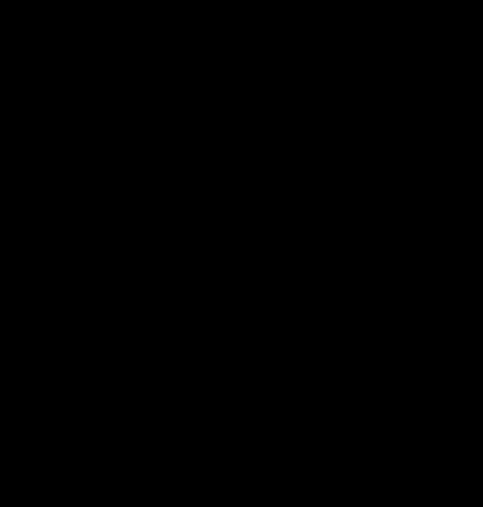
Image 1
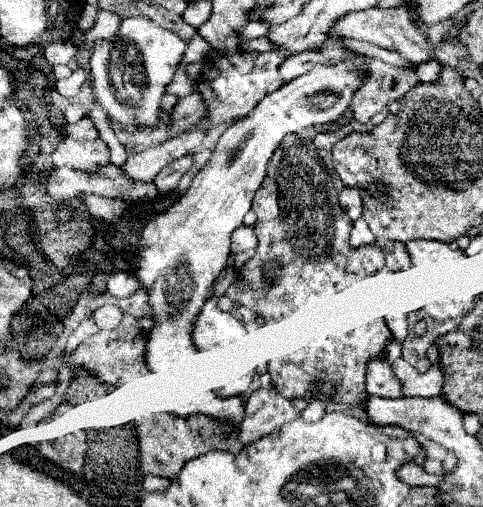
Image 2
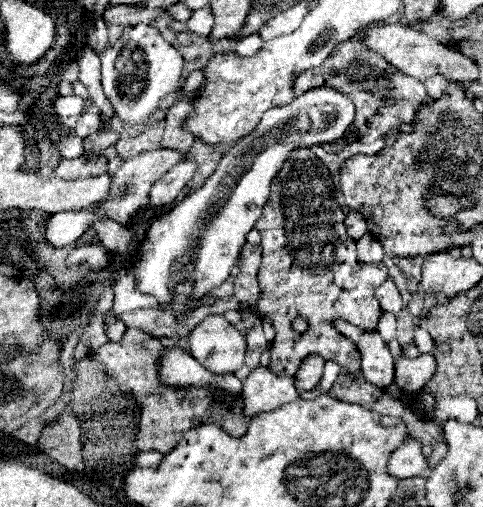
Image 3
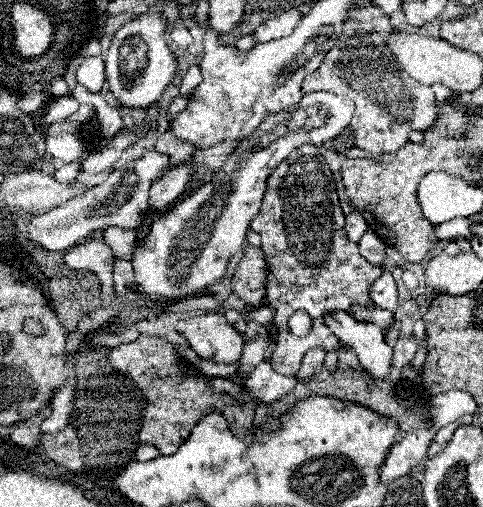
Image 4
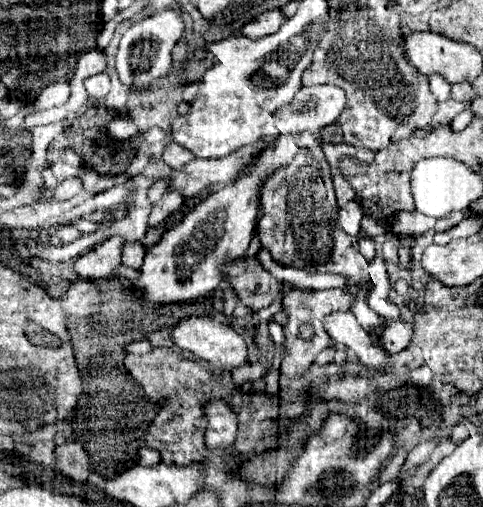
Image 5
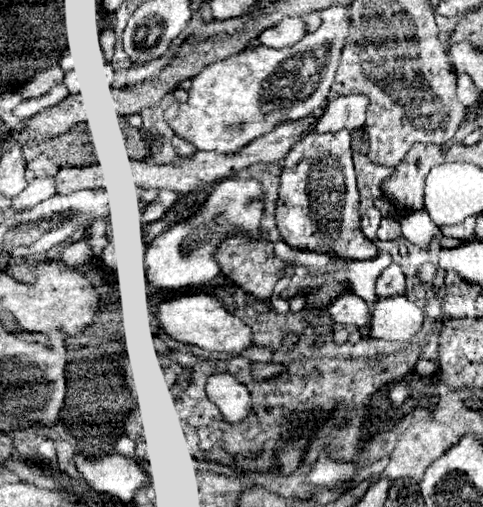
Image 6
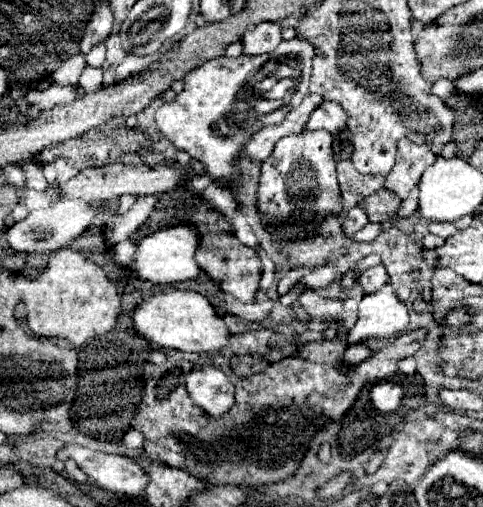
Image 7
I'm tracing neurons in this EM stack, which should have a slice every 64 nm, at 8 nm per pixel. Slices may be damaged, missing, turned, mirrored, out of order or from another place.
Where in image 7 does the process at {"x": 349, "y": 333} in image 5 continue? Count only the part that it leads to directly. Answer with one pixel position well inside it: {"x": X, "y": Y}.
{"x": 319, "y": 309}

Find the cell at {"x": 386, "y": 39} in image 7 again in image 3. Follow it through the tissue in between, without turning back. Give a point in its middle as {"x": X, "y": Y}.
{"x": 385, "y": 100}

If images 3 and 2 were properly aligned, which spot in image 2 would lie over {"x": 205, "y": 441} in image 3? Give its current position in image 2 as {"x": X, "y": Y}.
{"x": 212, "y": 463}

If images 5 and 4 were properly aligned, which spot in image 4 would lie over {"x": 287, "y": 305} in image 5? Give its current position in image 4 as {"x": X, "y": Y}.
{"x": 281, "y": 296}

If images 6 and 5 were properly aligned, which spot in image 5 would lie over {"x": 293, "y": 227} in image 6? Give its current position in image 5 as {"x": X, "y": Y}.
{"x": 277, "y": 239}

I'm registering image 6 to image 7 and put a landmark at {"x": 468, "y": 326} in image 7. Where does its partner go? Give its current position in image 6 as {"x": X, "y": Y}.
{"x": 482, "y": 324}

